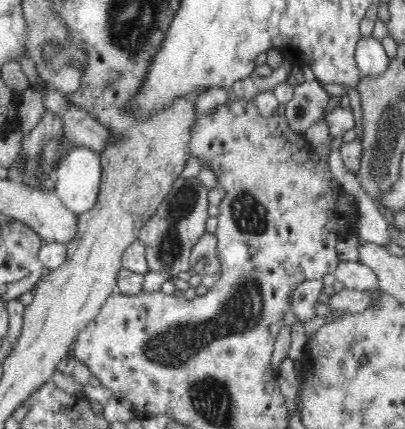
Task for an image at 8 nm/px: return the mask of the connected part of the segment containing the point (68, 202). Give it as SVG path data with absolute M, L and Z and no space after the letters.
M75 145L58 162L55 192L64 206L77 215L90 210L98 200L102 176L101 155Z

